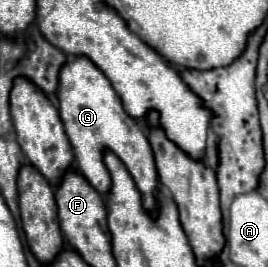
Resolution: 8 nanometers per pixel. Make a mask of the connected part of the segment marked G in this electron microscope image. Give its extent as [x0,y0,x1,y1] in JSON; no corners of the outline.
[57,57,157,213]

